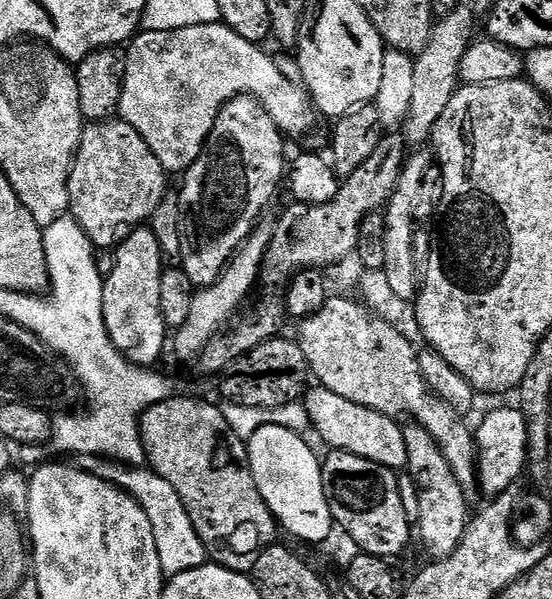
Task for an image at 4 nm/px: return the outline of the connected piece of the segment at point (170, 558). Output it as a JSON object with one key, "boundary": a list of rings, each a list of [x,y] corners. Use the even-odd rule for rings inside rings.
{"boundary":[[[79,456],[74,464],[79,471],[92,475],[95,479],[104,479],[115,487],[129,490],[130,495],[148,516],[153,530],[153,541],[156,542],[157,558],[165,577],[173,578],[205,563],[205,548],[191,526],[190,515],[180,502],[179,496],[163,479],[144,468],[129,470],[121,465],[109,464],[99,456]]]}

